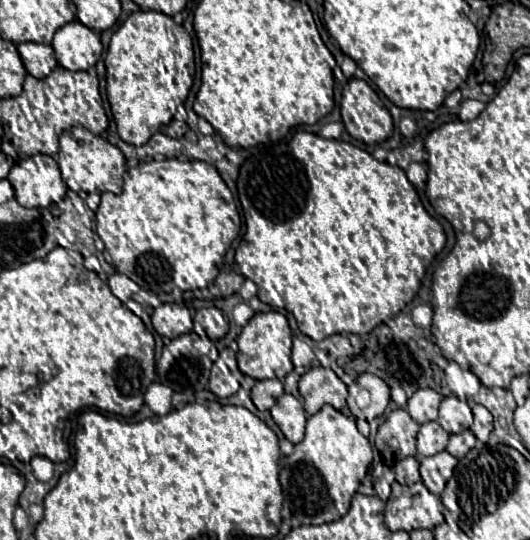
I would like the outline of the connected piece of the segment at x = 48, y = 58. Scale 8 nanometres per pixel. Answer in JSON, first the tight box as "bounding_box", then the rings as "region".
{"bounding_box":[17,43,57,79],"region":[[[19,43],[17,45],[23,65],[29,75],[43,79],[57,67],[57,59],[51,45],[37,45],[37,43]]]}

